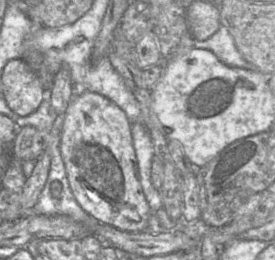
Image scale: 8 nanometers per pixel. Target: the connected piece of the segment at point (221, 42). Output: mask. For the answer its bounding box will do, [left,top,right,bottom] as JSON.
[194,26,254,69]

